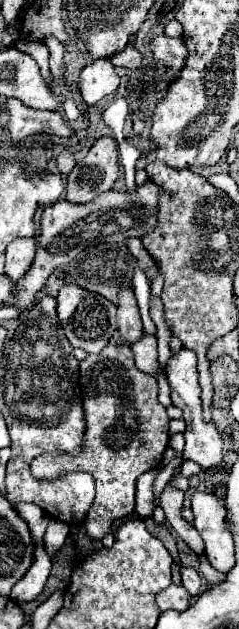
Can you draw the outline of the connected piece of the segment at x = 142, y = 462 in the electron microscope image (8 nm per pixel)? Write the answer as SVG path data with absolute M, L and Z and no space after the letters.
M111 343L107 345L99 355L87 355L85 361L81 361L81 389L83 389L83 409L85 409L85 445L83 451L77 457L71 455L41 455L31 463L31 471L37 479L57 479L59 475L67 471L87 471L95 477L97 485L97 497L93 507L89 509L89 515L85 519L85 531L87 537L93 541L101 541L107 533L111 533L111 527L117 519L129 515L135 511L135 481L141 473L147 473L155 469L163 453L167 449L169 441L169 417L165 413L165 407L157 401L157 377L147 375L135 367L131 347L127 343Z

